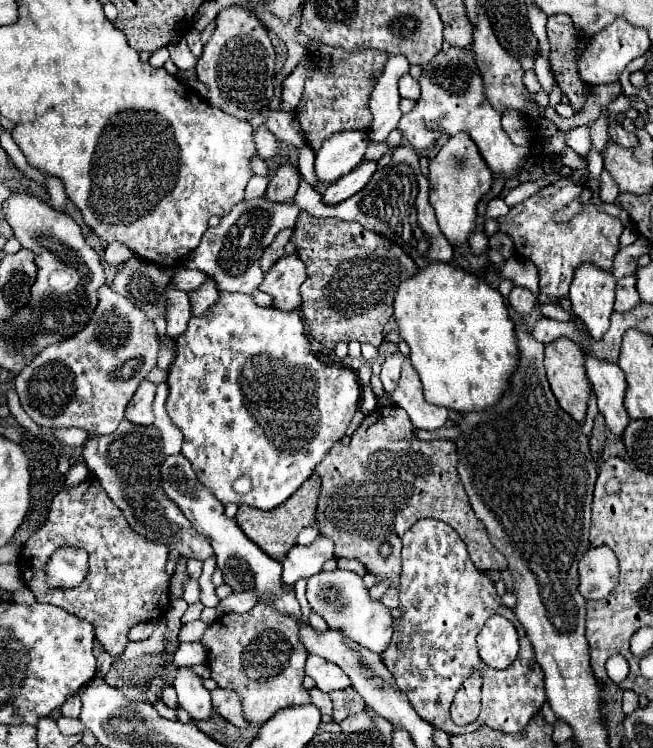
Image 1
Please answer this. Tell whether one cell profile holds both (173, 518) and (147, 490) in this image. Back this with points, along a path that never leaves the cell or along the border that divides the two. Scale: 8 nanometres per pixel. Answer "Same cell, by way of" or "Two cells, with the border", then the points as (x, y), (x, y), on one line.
Same cell, by way of (171, 508)

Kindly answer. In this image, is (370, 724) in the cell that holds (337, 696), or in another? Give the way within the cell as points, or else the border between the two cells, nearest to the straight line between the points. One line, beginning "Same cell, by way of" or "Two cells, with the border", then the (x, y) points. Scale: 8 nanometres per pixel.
Two cells, with the border (339, 723), (343, 719), (346, 719), (348, 716), (351, 716), (355, 713), (360, 713), (362, 712), (362, 710), (365, 710)

